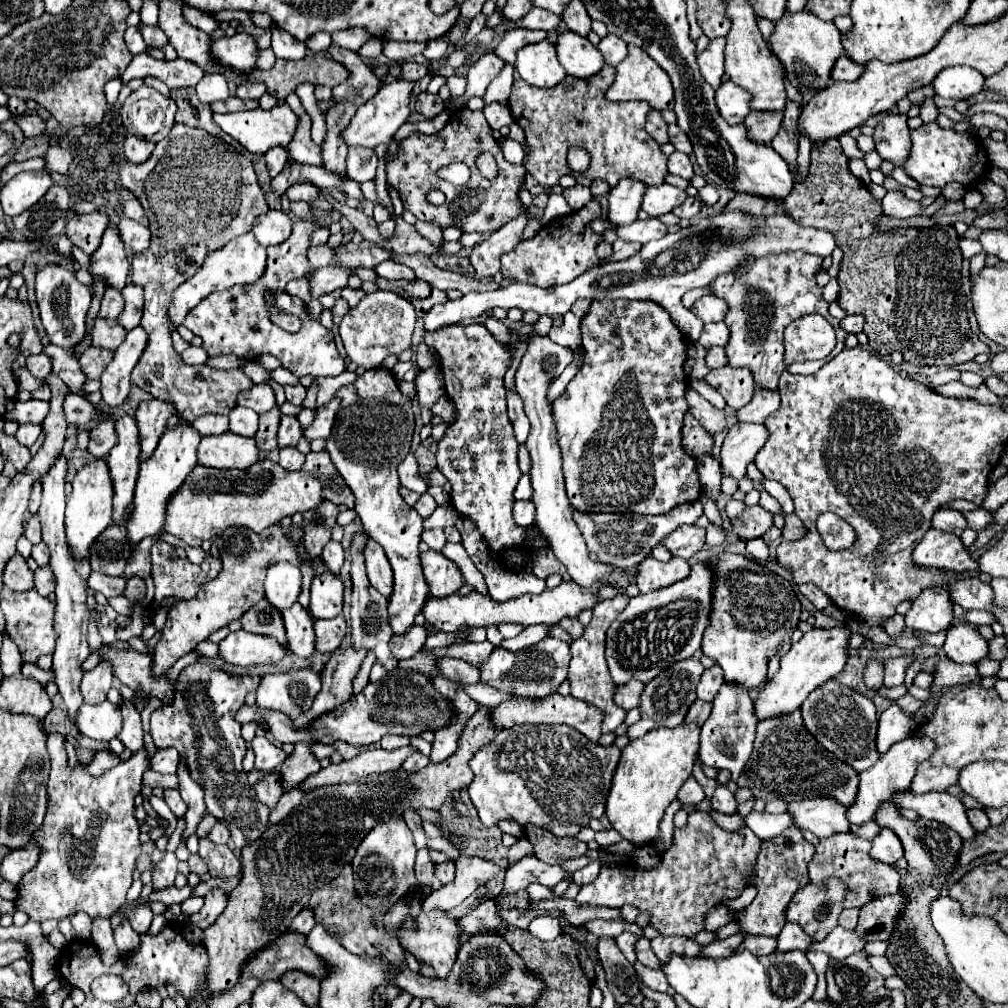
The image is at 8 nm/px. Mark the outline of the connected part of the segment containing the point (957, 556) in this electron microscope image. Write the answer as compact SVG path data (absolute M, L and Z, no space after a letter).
M928 529L922 541L916 545L912 559L916 565L926 565L926 567L940 567L940 569L950 569L950 571L966 571L966 569L976 569L976 561L970 557L968 549L956 535L948 535L946 531L938 529Z

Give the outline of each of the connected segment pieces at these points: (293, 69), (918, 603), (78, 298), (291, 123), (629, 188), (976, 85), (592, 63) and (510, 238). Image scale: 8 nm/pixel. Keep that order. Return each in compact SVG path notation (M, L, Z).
M322 53L306 55L300 61L276 59L276 65L270 71L252 71L254 81L262 81L268 85L268 93L274 97L288 97L296 85L314 83L336 87L348 79L348 71L338 61L324 57Z
M940 587L924 589L914 601L910 611L906 613L906 627L920 631L942 631L948 629L954 619L952 601L948 591Z
M46 263L36 273L36 301L40 309L42 325L54 345L60 345L62 349L70 349L76 343L82 341L86 331L86 311L90 307L92 293L86 285L82 285L76 279L76 273L60 263Z
M284 103L276 105L268 111L264 109L252 109L252 111L238 111L234 113L224 113L224 115L214 115L214 123L220 125L224 133L234 137L242 147L246 147L250 153L266 153L270 147L282 145L286 147L292 141L292 135L298 129L298 115Z
M622 179L612 191L608 193L608 207L606 207L606 219L612 225L628 225L636 221L636 213L642 203L642 195L646 191L646 185L634 179Z
M948 67L934 79L934 89L946 99L968 99L984 89L984 75L972 67Z
M562 31L556 41L556 51L560 65L568 75L586 79L604 67L602 53L586 39L574 31Z
M522 211L516 219L508 221L486 241L476 245L470 255L470 263L480 279L492 279L500 271L500 255L512 251L522 239L522 231L528 223L528 215Z

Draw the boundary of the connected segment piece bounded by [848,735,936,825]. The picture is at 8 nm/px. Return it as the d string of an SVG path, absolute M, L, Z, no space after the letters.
M910 735L908 739L894 743L888 749L888 753L884 753L878 759L876 765L872 765L864 773L860 773L858 797L856 797L856 803L848 809L848 821L854 825L860 825L864 821L872 821L874 813L882 801L890 801L894 791L904 791L910 787L912 775L916 775L916 767L920 765L920 761L924 761L932 755L934 747L936 747L936 743L932 743L932 739L922 739L918 735Z

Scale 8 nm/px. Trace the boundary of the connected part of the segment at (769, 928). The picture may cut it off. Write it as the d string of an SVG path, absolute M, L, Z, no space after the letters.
M790 827L782 831L778 837L764 839L756 857L756 867L752 867L750 883L758 889L756 899L740 913L736 913L736 919L742 925L742 933L746 935L766 935L776 937L780 929L784 927L784 911L788 911L788 903L792 901L792 895L802 889L810 877L808 877L808 863L814 855L814 845L810 845L798 827Z

